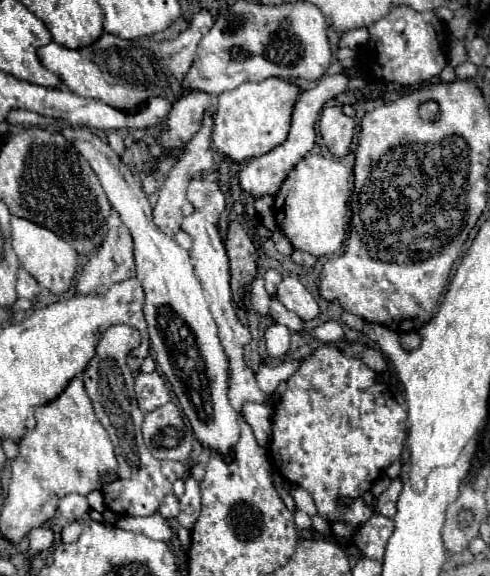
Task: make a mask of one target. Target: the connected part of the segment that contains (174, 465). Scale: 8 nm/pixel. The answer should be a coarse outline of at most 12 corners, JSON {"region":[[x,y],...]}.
{"region":[[107,328],[83,372],[119,462],[107,510],[151,516],[183,462],[155,462],[127,354],[139,330]]}

